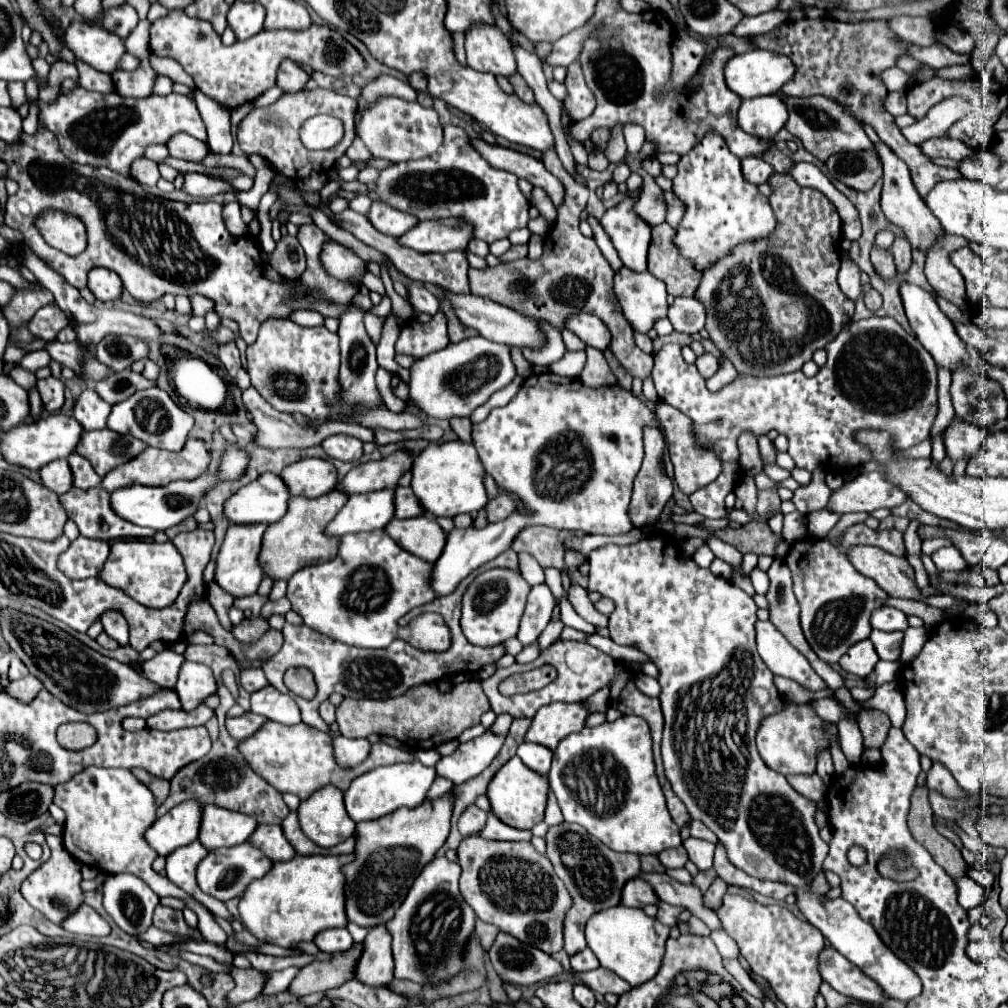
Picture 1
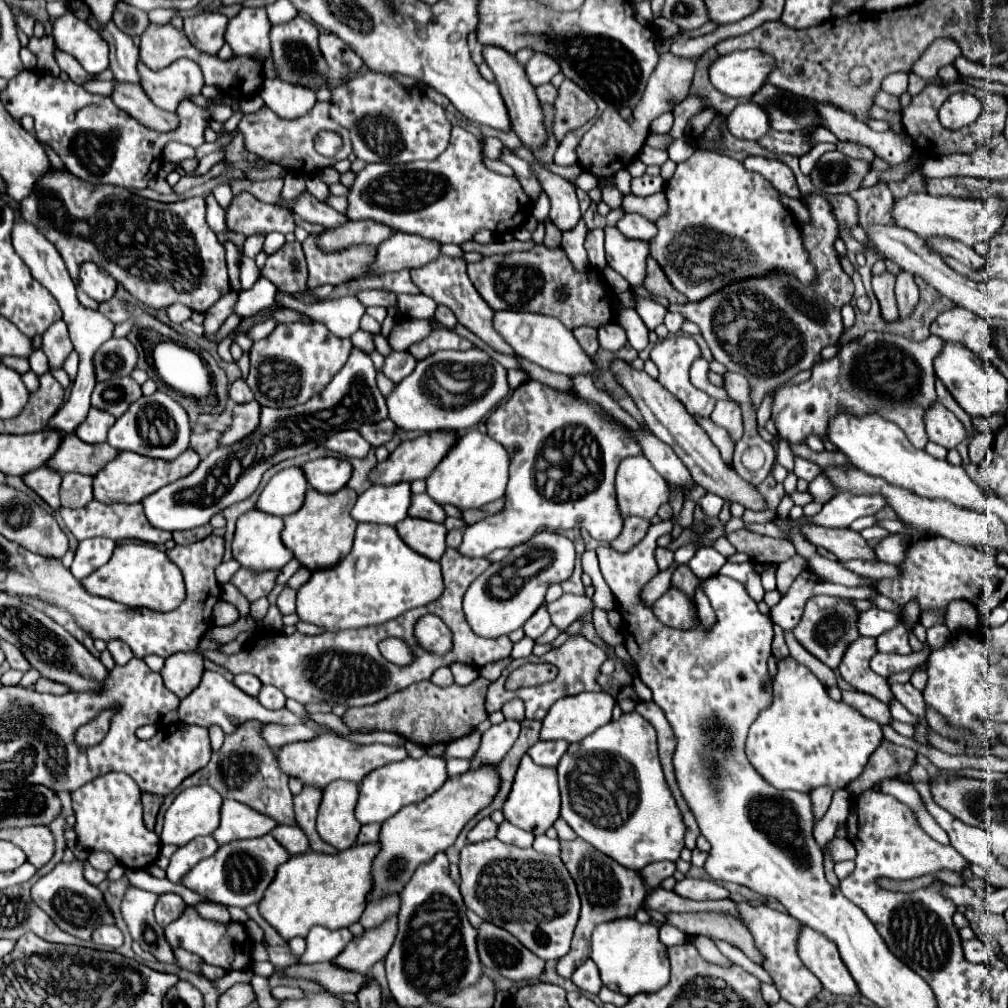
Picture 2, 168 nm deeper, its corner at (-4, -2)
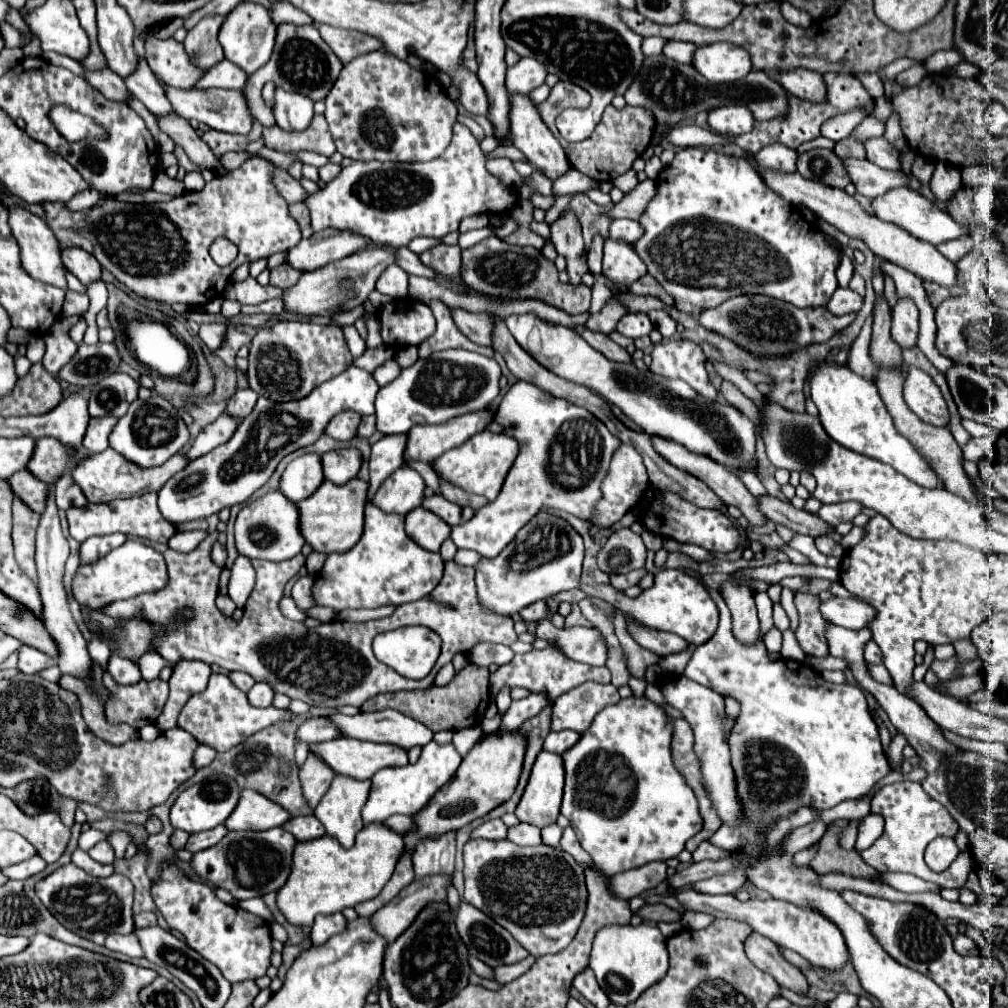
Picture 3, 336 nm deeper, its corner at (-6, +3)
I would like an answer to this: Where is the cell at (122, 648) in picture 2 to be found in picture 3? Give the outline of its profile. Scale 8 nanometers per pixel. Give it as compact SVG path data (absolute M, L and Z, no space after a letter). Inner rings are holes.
M111 655L107 671L121 685L131 685L131 683L137 683L141 679L137 663L131 663L131 659L123 659L121 655Z

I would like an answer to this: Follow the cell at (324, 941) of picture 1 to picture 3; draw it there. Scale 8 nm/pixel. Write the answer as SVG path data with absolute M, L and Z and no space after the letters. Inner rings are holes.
M343 913L337 915L317 915L315 923L311 927L311 943L313 945L323 945L329 937L343 933L347 929L347 919L343 917Z

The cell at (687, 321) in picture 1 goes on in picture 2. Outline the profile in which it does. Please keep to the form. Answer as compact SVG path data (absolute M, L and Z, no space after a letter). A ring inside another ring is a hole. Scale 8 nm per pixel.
M665 314L665 320L663 320L663 324L667 326L667 330L671 332L671 334L677 334L679 330L681 330L681 324L685 322L685 318L681 316L681 314Z

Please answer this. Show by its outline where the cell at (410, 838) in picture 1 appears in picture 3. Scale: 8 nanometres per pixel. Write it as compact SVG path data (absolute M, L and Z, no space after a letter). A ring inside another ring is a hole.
M491 733L485 735L475 747L467 753L463 763L459 765L457 773L453 779L441 787L423 811L415 815L415 835L403 835L405 839L405 851L411 851L417 847L419 841L423 839L435 839L447 831L457 831L471 823L477 817L483 817L491 809L499 807L505 803L519 781L521 775L521 765L523 765L523 755L525 755L525 737L521 733Z

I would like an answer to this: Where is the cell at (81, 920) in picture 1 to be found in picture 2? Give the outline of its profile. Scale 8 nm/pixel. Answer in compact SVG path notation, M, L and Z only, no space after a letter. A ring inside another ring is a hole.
M101 926L93 932L93 942L117 950L123 944L123 934L117 926Z

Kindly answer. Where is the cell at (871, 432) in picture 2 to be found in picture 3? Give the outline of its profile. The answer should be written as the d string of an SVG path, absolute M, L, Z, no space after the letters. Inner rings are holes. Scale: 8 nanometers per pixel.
M825 361L813 373L811 399L819 409L821 425L833 441L855 453L891 465L895 471L921 487L943 489L943 481L939 475L935 475L935 471L931 471L931 463L927 463L927 459L923 459L923 455L919 455L911 443L907 443L907 439L895 431L895 423L891 423L891 415L887 415L887 407L883 407L883 399L879 399L877 387L871 381L855 375L847 365L843 367L839 363Z

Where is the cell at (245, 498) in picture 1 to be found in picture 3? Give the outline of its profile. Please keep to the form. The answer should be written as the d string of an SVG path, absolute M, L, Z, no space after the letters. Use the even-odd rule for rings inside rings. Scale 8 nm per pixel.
M307 453L287 465L279 481L279 491L287 495L291 503L299 503L311 497L311 493L319 489L323 479L325 477L321 469L321 457L317 453Z

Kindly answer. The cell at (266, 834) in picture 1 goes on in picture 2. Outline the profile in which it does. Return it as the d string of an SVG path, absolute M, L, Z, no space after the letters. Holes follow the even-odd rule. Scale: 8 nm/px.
M297 824L295 826L277 826L271 830L271 836L283 848L287 848L289 854L303 854L309 850L309 838Z

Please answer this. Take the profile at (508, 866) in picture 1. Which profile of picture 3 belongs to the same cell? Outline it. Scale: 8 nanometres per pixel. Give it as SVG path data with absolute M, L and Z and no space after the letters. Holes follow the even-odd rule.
M469 839L463 859L465 901L505 927L533 957L559 953L573 941L585 915L587 889L583 867L569 853L547 845L519 847L507 839Z

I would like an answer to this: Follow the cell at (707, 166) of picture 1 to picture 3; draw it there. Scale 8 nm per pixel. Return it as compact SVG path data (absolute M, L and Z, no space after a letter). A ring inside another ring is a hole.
M697 147L677 151L673 163L659 173L657 195L647 205L639 223L645 233L635 243L635 251L647 265L647 271L673 295L681 313L699 313L717 307L725 299L741 293L769 295L789 301L795 307L817 307L827 305L837 289L835 267L839 255L825 243L819 229L815 231L803 219L795 205L767 187L761 173L747 159Z

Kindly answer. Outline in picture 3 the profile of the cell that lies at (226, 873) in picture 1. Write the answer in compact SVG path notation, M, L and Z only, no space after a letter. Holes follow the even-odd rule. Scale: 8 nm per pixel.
M281 827L267 831L229 831L215 847L193 855L191 869L205 881L233 895L235 901L277 891L289 877L295 837Z

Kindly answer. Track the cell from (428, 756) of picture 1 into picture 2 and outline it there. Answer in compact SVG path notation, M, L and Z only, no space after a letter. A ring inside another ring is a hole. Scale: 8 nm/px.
M475 730L451 744L447 744L447 750L445 750L445 760L453 758L453 756L459 756L459 758L469 758L473 756L477 750L479 750L479 744L481 744L481 732Z

